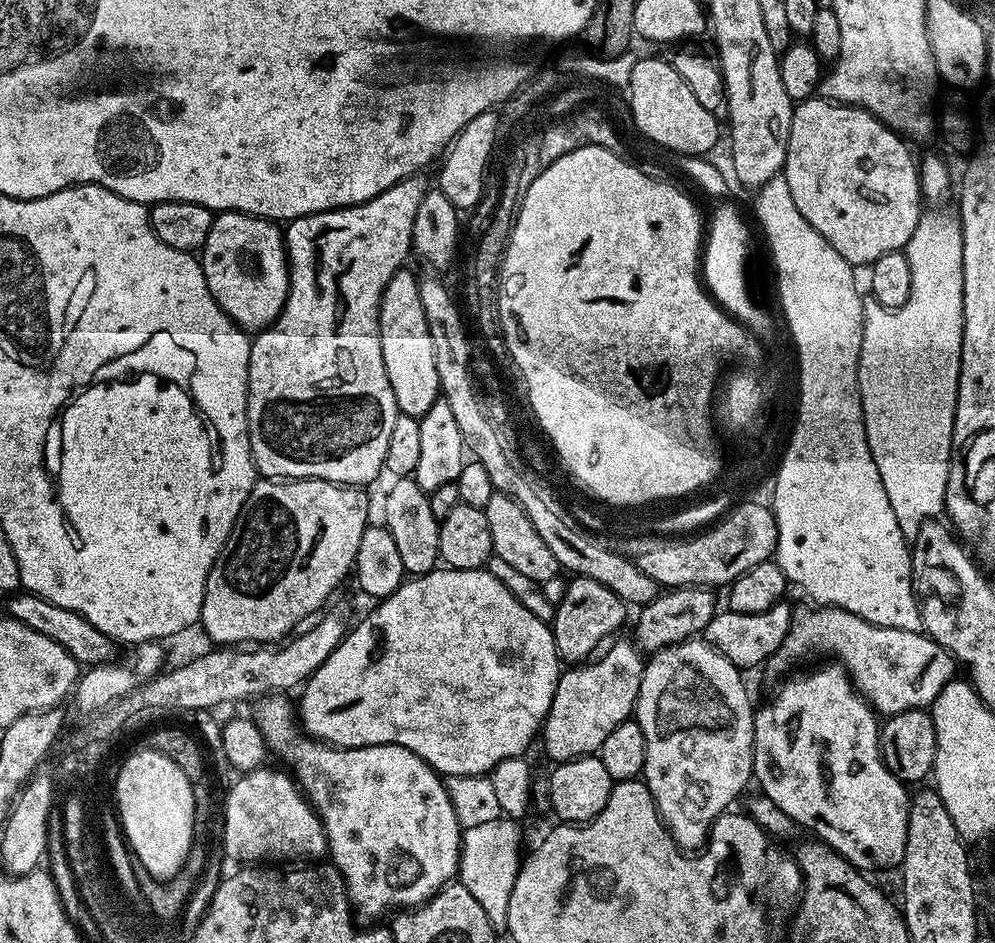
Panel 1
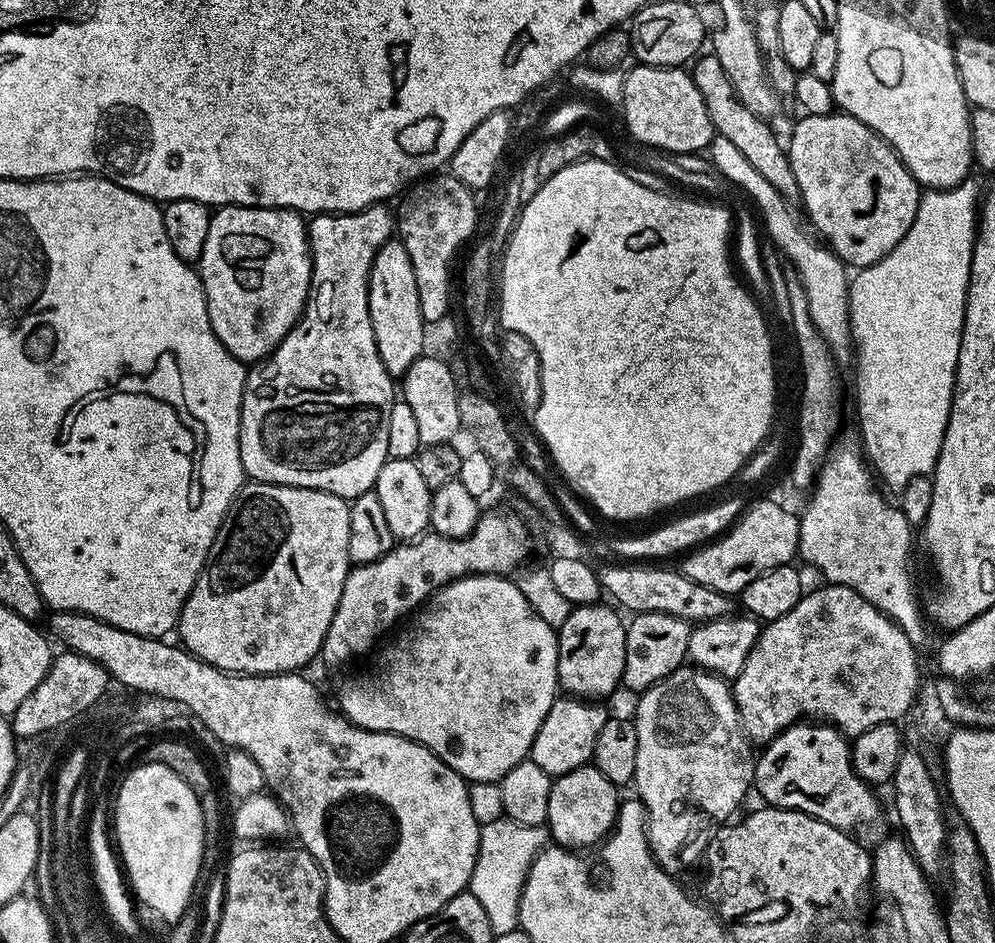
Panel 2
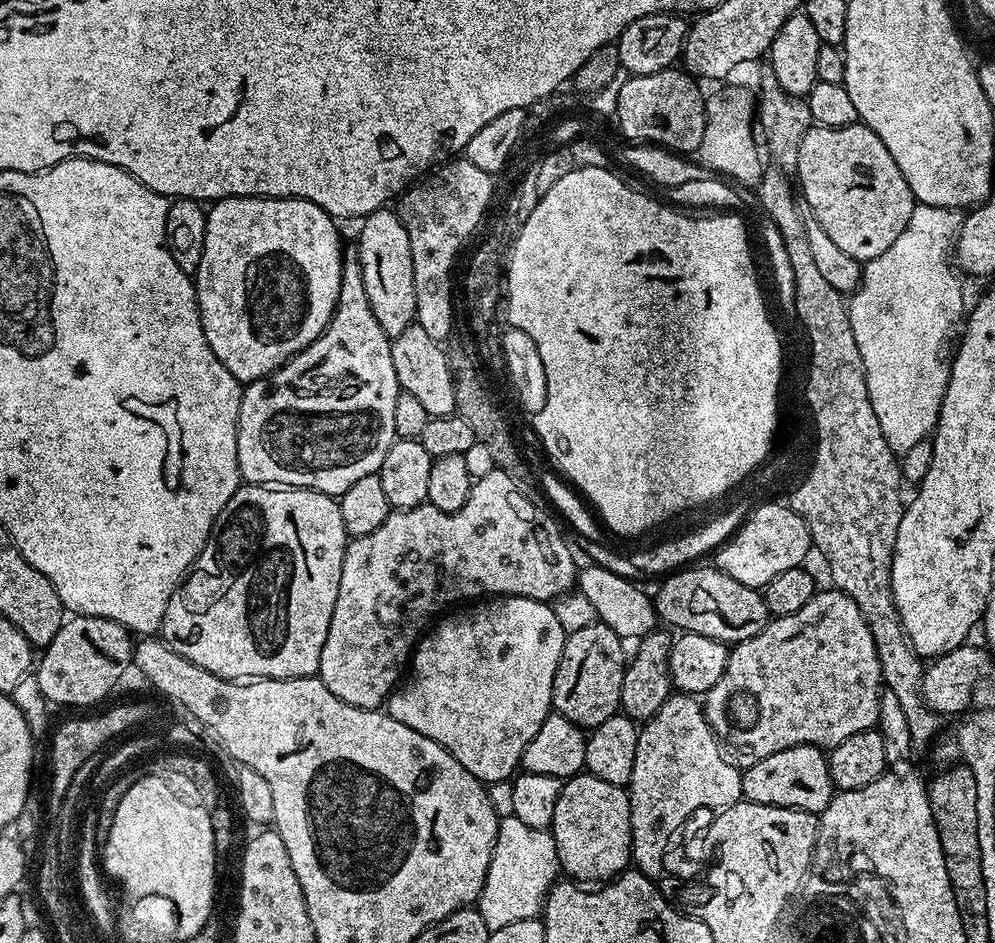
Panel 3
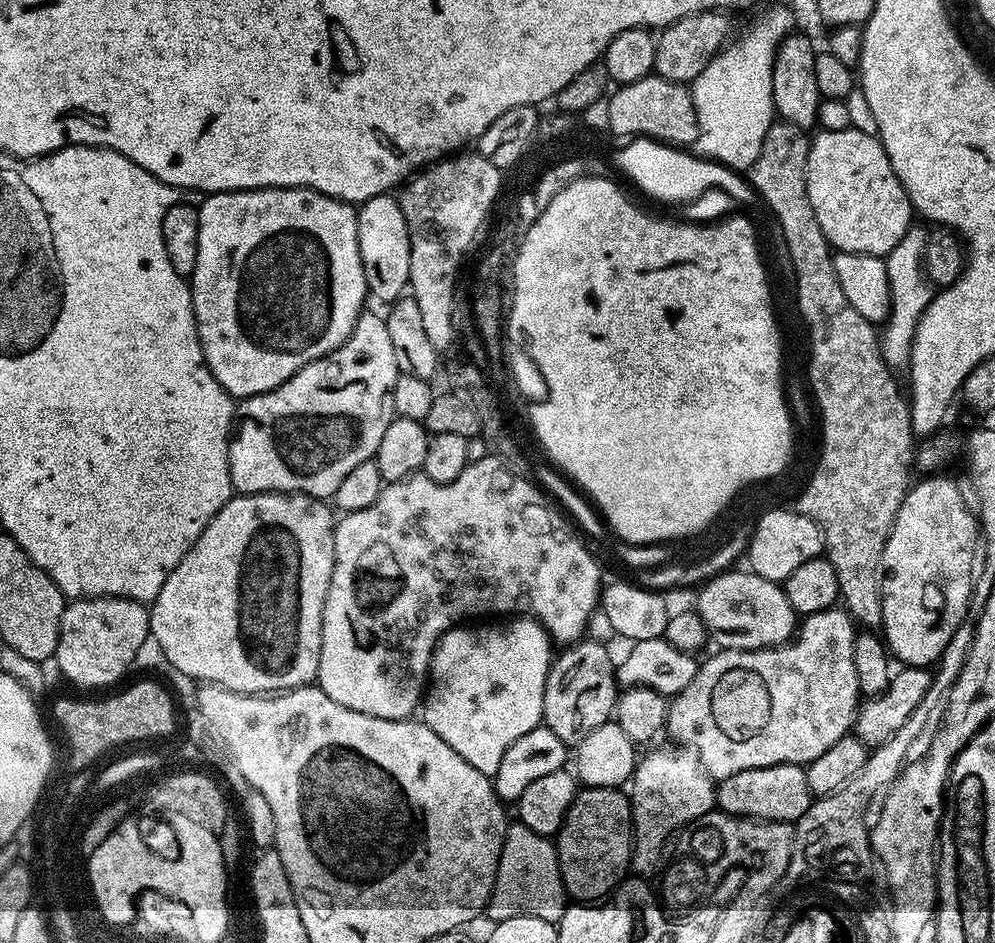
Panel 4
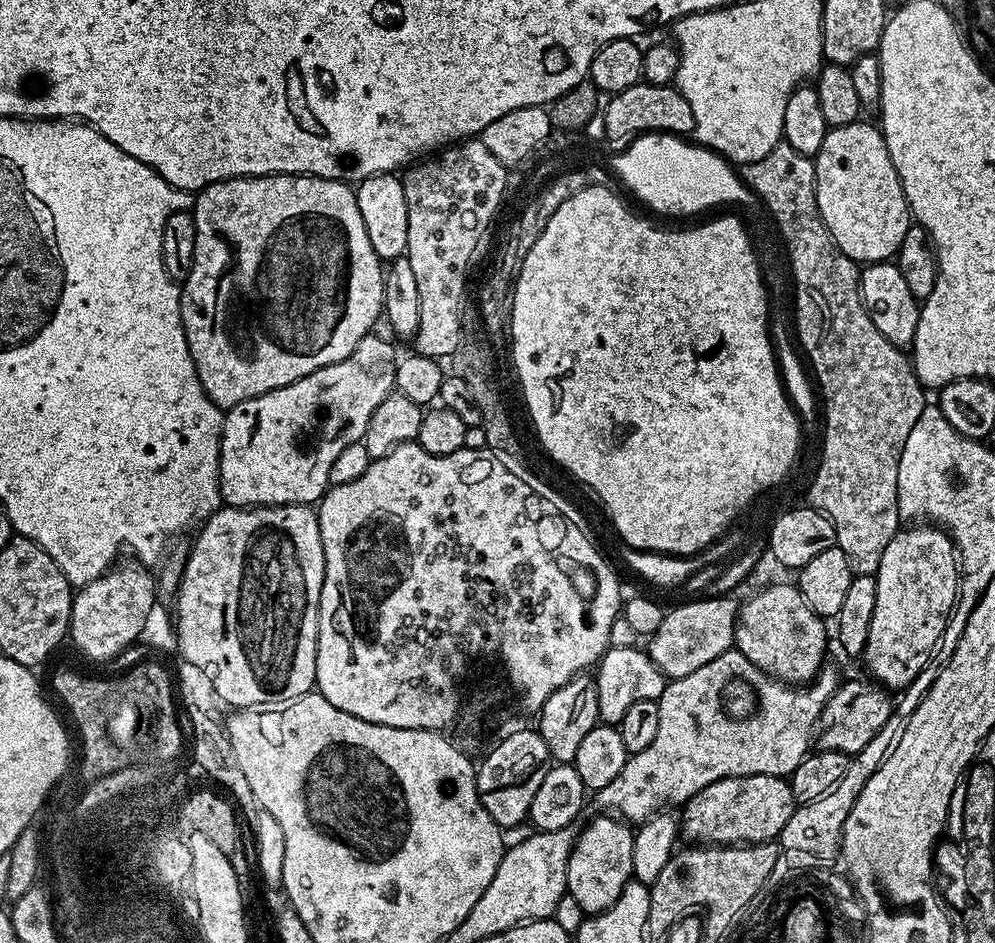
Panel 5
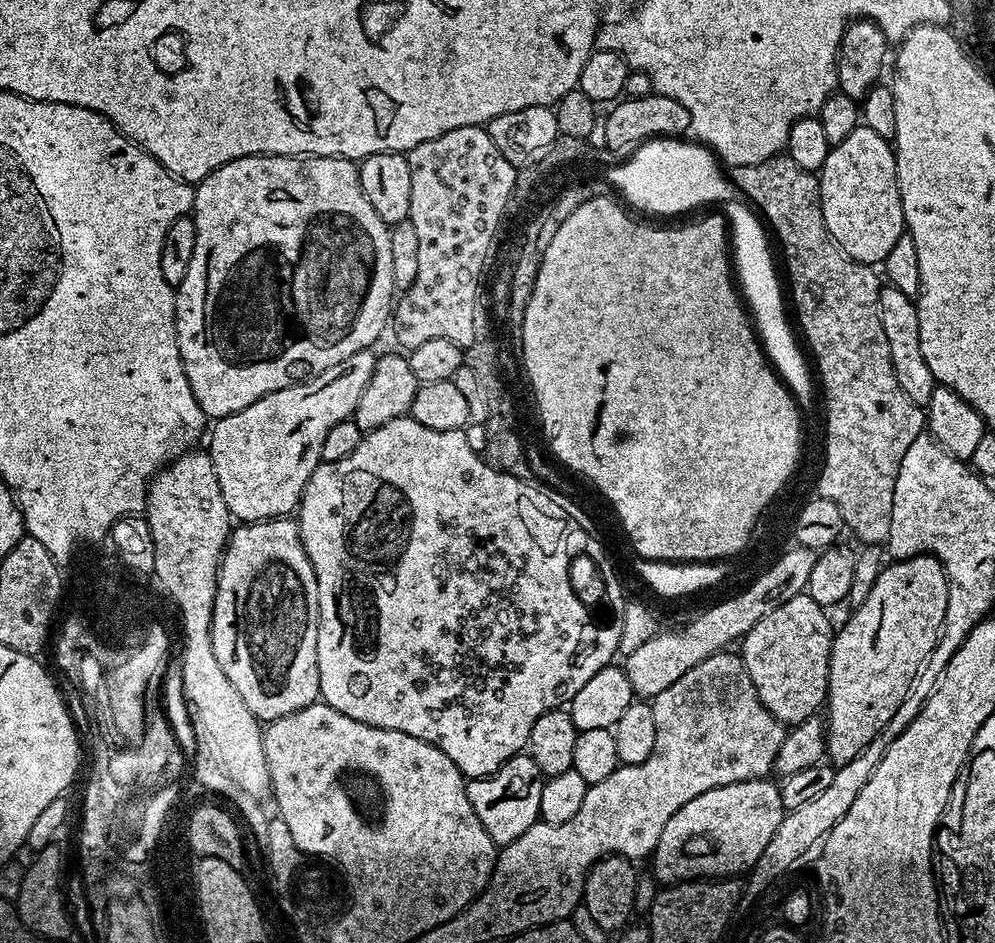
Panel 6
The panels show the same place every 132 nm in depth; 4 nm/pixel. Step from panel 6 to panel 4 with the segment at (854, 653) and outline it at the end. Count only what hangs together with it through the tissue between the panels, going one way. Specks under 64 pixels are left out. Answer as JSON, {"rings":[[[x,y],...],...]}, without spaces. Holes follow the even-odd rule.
{"rings":[[[928,474],[920,480],[911,485],[907,494],[904,496],[902,506],[898,506],[898,514],[894,518],[894,526],[891,534],[888,535],[886,542],[886,550],[882,554],[882,591],[880,597],[882,598],[882,618],[884,623],[882,625],[882,640],[887,647],[887,651],[893,657],[895,655],[904,666],[911,666],[914,668],[928,668],[935,665],[936,661],[940,659],[941,654],[946,650],[946,646],[950,642],[950,638],[954,638],[954,630],[958,630],[958,626],[968,616],[968,603],[972,597],[972,586],[974,583],[974,564],[972,568],[972,559],[977,559],[978,556],[978,516],[975,511],[968,509],[968,504],[964,501],[964,496],[960,493],[960,488],[945,474]]]}

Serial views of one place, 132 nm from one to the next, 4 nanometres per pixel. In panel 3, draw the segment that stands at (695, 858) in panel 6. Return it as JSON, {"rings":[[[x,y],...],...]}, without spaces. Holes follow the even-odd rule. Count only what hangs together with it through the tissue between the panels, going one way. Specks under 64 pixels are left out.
{"rings":[[[809,744],[794,746],[790,750],[778,750],[778,754],[770,754],[770,758],[751,761],[743,769],[740,790],[743,799],[750,803],[800,808],[803,812],[813,814],[819,814],[834,795],[827,755]]]}

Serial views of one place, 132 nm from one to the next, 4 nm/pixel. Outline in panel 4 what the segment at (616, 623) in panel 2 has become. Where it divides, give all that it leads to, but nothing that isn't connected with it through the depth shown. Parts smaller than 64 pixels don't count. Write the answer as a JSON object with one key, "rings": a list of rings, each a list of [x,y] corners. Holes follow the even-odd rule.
{"rings":[[[581,639],[565,647],[564,652],[552,661],[551,671],[544,687],[543,727],[554,730],[558,738],[569,746],[575,746],[598,726],[609,723],[616,711],[618,685],[616,682],[616,664],[609,649],[597,640]]]}

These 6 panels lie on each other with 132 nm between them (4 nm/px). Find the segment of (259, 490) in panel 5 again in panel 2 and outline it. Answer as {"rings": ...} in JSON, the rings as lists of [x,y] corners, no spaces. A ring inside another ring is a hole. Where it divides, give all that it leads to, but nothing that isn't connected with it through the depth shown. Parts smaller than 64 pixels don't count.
{"rings":[[[373,204],[370,208],[363,208],[361,212],[341,212],[339,214],[316,214],[307,221],[308,226],[308,248],[312,251],[312,283],[314,285],[308,294],[308,303],[304,306],[304,312],[300,316],[300,321],[292,327],[286,334],[286,338],[278,345],[272,353],[265,356],[263,360],[253,363],[248,368],[248,377],[246,378],[246,386],[244,387],[244,397],[242,398],[242,406],[240,407],[240,457],[242,458],[242,466],[244,467],[245,477],[251,478],[253,481],[261,484],[285,484],[286,486],[294,486],[295,488],[316,488],[320,492],[329,492],[335,496],[349,502],[356,499],[363,492],[371,492],[376,487],[376,479],[378,478],[378,470],[382,470],[385,460],[388,459],[388,451],[386,450],[386,426],[390,422],[390,410],[394,403],[394,395],[392,396],[392,384],[394,378],[386,370],[386,366],[382,366],[382,358],[378,358],[378,346],[374,342],[374,330],[370,326],[370,310],[368,309],[368,275],[370,274],[370,266],[374,262],[374,254],[378,251],[386,241],[393,239],[394,236],[394,212],[388,209],[384,204]]]}

